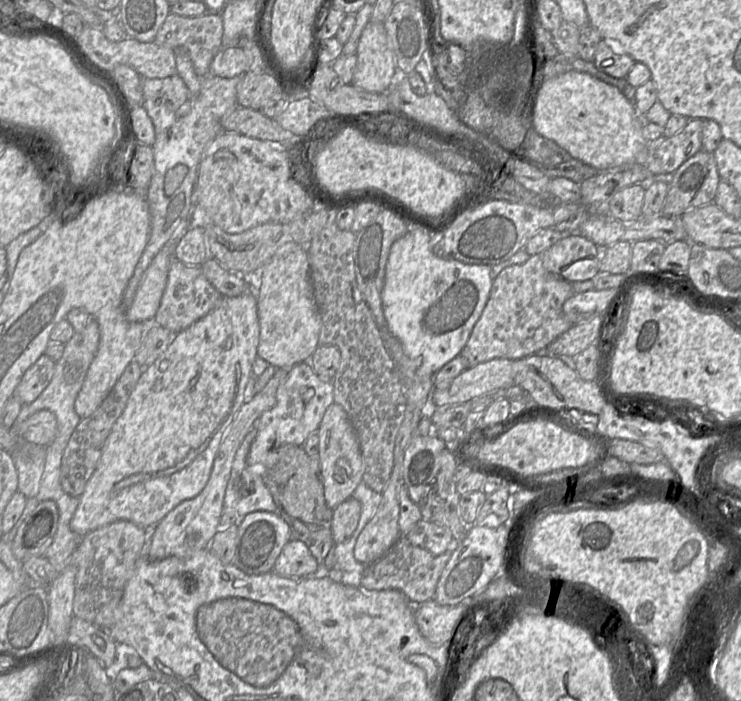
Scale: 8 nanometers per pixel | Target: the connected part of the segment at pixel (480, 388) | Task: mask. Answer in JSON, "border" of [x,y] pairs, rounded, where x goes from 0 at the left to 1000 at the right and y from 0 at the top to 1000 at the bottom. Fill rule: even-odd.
{"border":[[[668,511],[632,524],[601,553],[586,553],[582,571],[587,579],[629,575],[653,561],[692,548],[692,514]]]}

